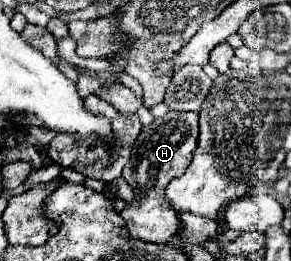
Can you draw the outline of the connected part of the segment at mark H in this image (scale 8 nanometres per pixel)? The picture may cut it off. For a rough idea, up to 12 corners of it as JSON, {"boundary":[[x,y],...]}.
{"boundary":[[199,113],[143,127],[123,167],[131,237],[167,243],[179,217],[165,189],[197,147]]}

